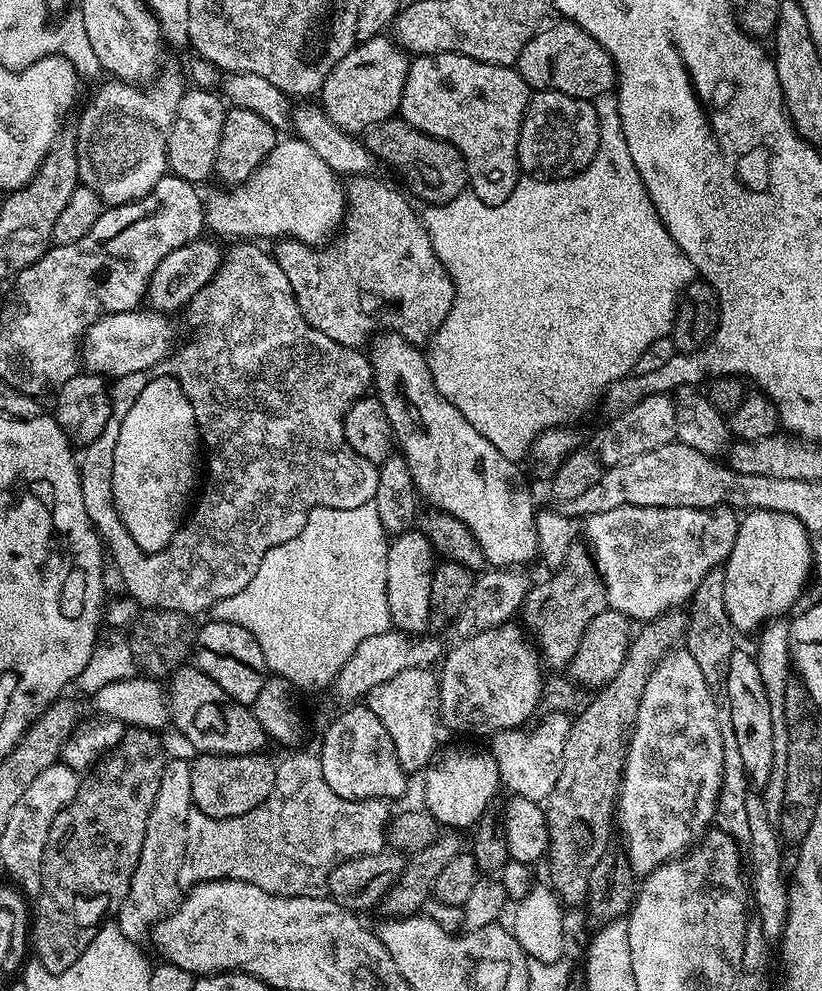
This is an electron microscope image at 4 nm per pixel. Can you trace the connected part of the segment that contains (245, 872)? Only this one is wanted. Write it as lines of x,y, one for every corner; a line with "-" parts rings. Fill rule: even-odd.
293,751
293,756
282,759
276,765
276,777
274,778
274,790
270,790
270,798
266,798
266,802
262,802
262,806
254,806
254,810
250,810
250,814
242,814
238,818
210,818
206,814
195,810
189,812
188,821
186,822
186,850
182,858
182,870
178,870
178,882
182,886
191,886
201,884
202,882
210,882
211,880
241,880
242,882
250,882
254,886
258,886
262,890
266,890
275,896
315,896
321,890
328,887
328,874
332,869
337,868
342,862
353,860
356,856
365,856
366,854
374,854
381,851
386,844
386,829
390,823
390,808
387,800
347,800
338,794
334,794
334,790
330,790
330,786
326,786
326,778
322,778
322,766
320,765
319,755
308,752

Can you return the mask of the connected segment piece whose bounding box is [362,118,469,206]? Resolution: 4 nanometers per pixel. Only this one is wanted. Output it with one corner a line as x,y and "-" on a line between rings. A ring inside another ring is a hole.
393,118
370,126
363,133
364,147
377,161
393,168
404,179
403,187
425,205
445,204
469,187
468,171
462,154
450,142
434,138
404,120

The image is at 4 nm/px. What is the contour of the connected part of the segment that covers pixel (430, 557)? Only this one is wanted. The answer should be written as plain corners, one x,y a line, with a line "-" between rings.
413,530
391,537
386,554
386,602
390,606
392,628
409,634
420,634
432,620
430,578
438,557
423,531

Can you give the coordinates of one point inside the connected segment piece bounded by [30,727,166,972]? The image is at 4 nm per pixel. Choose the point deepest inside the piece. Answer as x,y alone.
92,850

